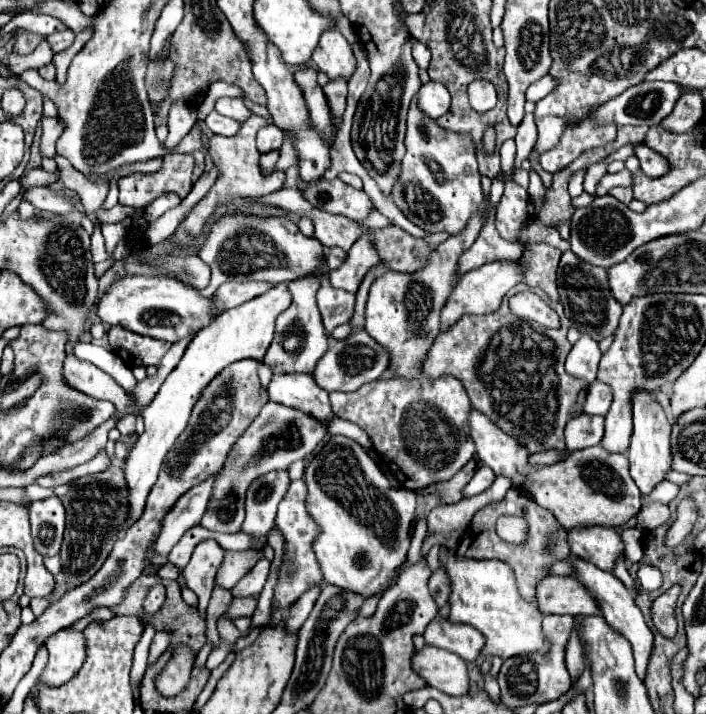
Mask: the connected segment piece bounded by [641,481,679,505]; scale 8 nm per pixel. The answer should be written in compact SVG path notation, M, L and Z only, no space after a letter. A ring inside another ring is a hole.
M661 481L661 485L657 485L653 489L653 493L649 495L641 495L643 497L643 505L649 505L649 503L669 503L671 499L675 499L679 487L675 483L669 483L669 481Z

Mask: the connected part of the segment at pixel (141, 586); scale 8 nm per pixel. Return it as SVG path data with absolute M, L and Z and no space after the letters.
M141 575L137 581L133 581L127 587L123 601L119 605L111 607L111 611L115 615L141 615L141 605L143 605L145 593L147 593L149 585L153 585L153 581L163 581L163 579L157 575Z

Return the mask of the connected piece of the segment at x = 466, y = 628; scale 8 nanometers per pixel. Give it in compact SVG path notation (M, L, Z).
M439 615L427 625L423 635L425 643L451 651L465 661L475 661L485 643L485 637L481 637L475 627L465 623L453 623L449 617Z

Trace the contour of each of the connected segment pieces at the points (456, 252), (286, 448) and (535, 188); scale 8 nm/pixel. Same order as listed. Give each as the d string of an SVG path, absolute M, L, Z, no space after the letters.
M481 211L473 221L469 221L469 229L459 233L457 237L449 237L445 243L439 243L427 257L425 265L413 273L399 273L387 269L381 277L375 279L371 285L367 311L365 311L365 331L385 345L391 355L389 371L397 377L417 377L421 373L423 355L429 349L429 341L439 333L441 325L441 309L445 307L453 285L457 285L457 261L473 245L479 231L483 227Z
M269 401L263 409L275 409L275 419L269 411L263 411L249 425L249 429L233 443L225 469L221 469L221 473L215 475L211 499L201 519L201 527L209 531L237 533L241 529L241 521L245 519L245 493L249 485L263 473L287 469L291 463L305 459L325 437L325 427L315 417L295 407L285 407L275 401Z
M531 171L529 175L531 175L531 185L528 187L530 197L538 198L545 196L547 187L543 185L543 181L541 181L539 173L537 173L537 171Z

